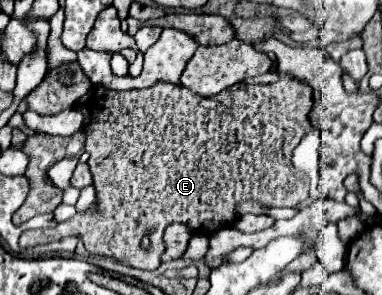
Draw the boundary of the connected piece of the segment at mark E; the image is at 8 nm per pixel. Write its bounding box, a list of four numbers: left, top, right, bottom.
[20,77,312,271]

